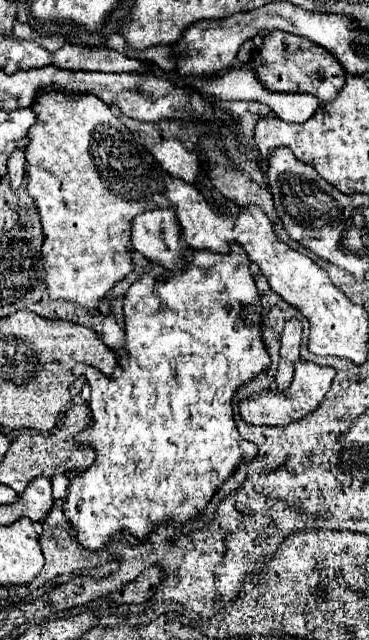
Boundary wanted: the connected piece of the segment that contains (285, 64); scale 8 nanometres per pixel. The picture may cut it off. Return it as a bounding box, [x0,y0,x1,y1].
[253,30,347,104]

